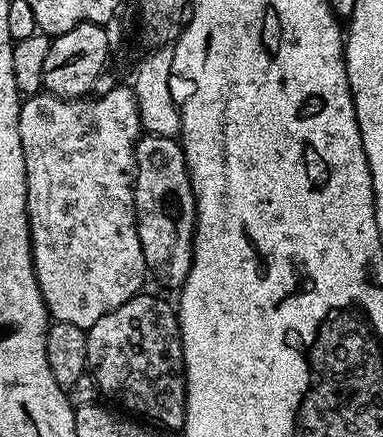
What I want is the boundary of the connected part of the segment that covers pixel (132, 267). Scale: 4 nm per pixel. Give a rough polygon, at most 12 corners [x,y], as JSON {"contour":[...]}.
{"contour":[[135,90],[20,105],[32,268],[89,328],[141,294]]}

